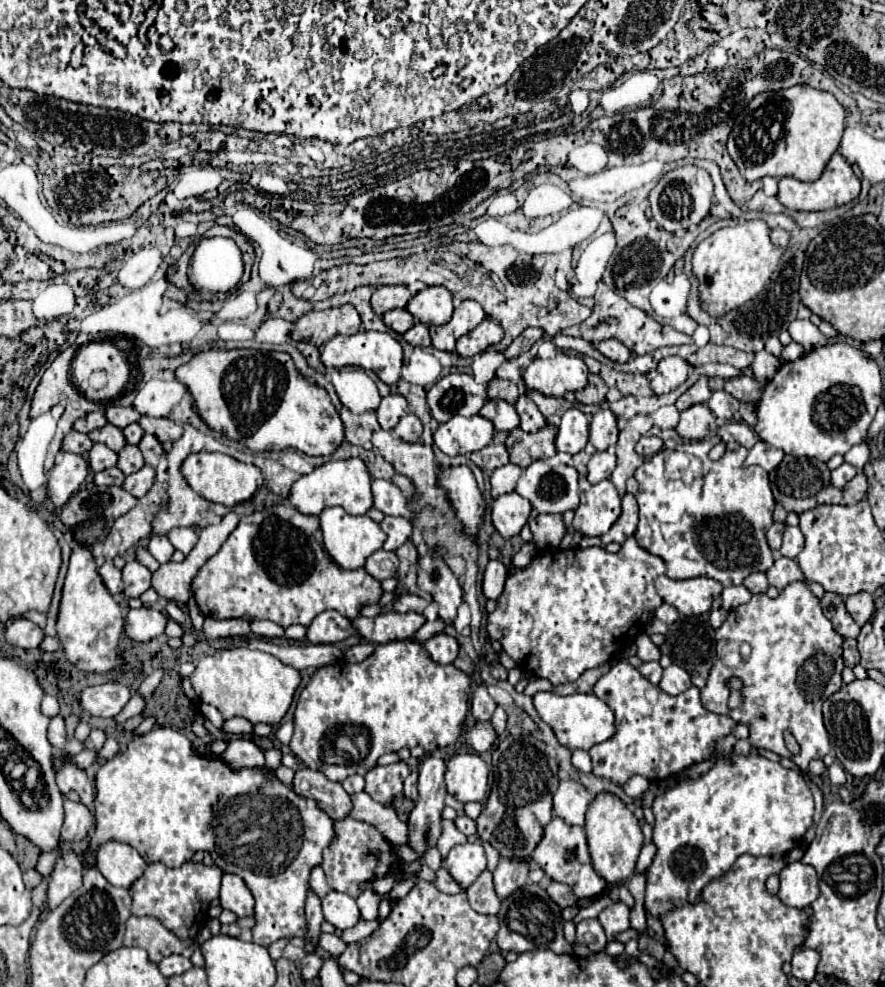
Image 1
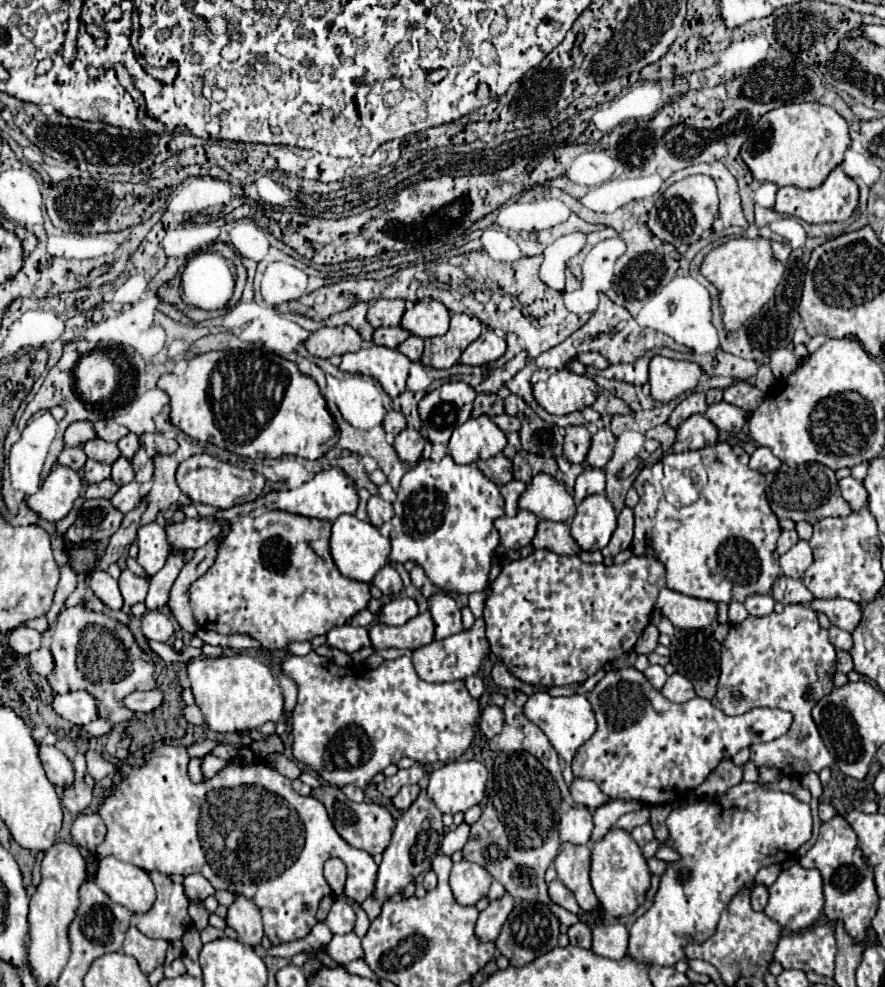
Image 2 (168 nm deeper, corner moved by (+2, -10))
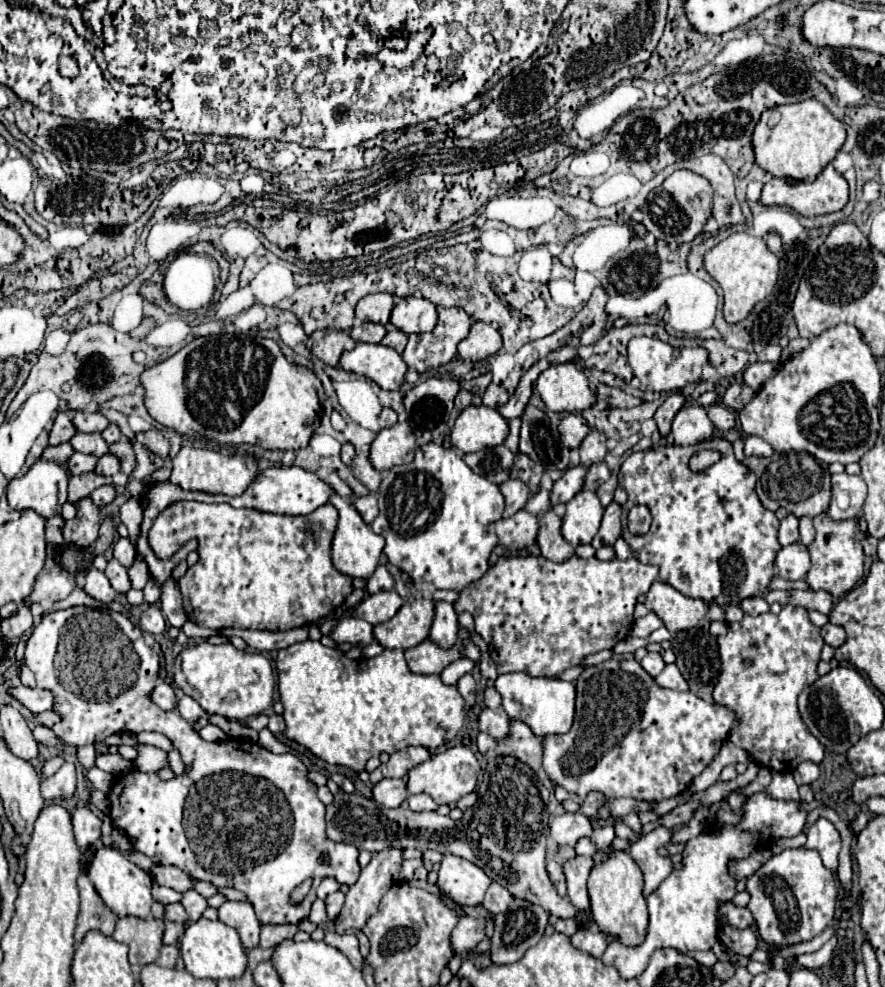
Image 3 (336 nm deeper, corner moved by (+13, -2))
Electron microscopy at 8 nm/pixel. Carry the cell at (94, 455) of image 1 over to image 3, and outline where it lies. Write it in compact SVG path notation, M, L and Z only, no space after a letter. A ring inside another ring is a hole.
M74 452L72 458L68 460L68 470L70 474L84 474L84 472L92 472L96 468L98 458L92 454L82 454L82 452Z

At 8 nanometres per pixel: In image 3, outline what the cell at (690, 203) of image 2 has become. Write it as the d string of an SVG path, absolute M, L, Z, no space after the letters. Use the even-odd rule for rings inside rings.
M676 170L648 194L640 212L642 224L656 238L666 240L668 244L692 242L704 230L704 224L712 212L712 186L704 176L692 170Z

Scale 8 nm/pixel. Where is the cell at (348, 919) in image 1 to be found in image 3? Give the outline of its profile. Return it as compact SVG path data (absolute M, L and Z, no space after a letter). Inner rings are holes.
M334 892L334 894L328 894L326 896L326 914L328 914L328 920L334 922L344 906L344 894L342 892Z

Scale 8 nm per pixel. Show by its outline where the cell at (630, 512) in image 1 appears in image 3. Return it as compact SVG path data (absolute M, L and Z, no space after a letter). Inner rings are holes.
M610 502L608 508L606 508L606 512L604 512L602 526L600 526L598 534L596 534L594 540L592 540L592 546L594 546L596 550L602 548L602 546L612 546L612 544L620 538L620 532L622 532L620 516L622 516L622 508L620 508L620 504Z

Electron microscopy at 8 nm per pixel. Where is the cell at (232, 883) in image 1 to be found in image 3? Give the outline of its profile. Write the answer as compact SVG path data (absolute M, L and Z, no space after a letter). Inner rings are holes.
M224 902L218 908L218 918L226 926L232 926L240 938L244 948L258 946L258 934L260 934L260 922L254 914L252 904L248 902Z

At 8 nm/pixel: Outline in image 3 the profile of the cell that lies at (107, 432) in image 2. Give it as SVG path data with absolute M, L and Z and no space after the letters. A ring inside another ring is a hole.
M76 412L74 418L72 418L72 422L76 424L76 428L80 432L104 432L110 426L110 422L100 412L96 412L96 414Z

